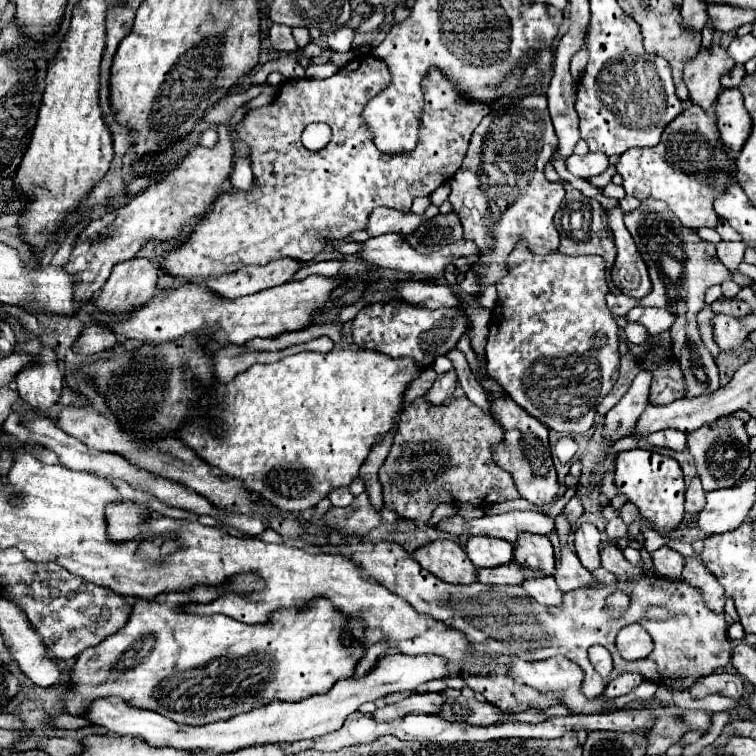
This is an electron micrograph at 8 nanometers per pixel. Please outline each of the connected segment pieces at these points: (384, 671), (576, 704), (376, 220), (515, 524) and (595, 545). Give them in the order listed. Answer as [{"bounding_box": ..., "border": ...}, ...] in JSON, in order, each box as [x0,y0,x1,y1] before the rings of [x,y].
[{"bounding_box":[83,655,455,753],"border":[[[383,655],[375,663],[375,667],[363,675],[361,679],[349,677],[337,681],[331,691],[323,695],[311,695],[303,701],[297,703],[269,703],[265,707],[253,709],[251,713],[241,713],[237,717],[219,721],[219,723],[209,723],[205,727],[189,727],[189,725],[179,725],[155,711],[149,709],[135,709],[133,705],[127,705],[119,697],[99,697],[95,699],[89,709],[83,713],[83,717],[99,727],[105,727],[111,733],[117,735],[141,735],[149,745],[167,745],[167,747],[177,747],[177,749],[191,749],[191,751],[215,751],[215,753],[231,753],[243,747],[255,747],[255,745],[265,745],[265,743],[281,743],[281,741],[299,741],[299,739],[311,739],[319,735],[327,735],[331,731],[337,731],[343,721],[357,711],[363,703],[367,701],[377,701],[389,693],[395,691],[415,691],[421,683],[433,681],[433,679],[445,679],[445,677],[455,677],[447,669],[447,661],[439,655]]]},{"bounding_box":[509,657,615,713],"border":[[[517,657],[511,659],[511,671],[509,671],[511,677],[517,677],[521,679],[525,685],[541,691],[541,693],[547,693],[547,691],[559,691],[563,697],[563,705],[569,707],[571,711],[575,713],[581,713],[581,711],[595,711],[595,713],[607,713],[607,711],[615,711],[611,707],[605,707],[603,703],[603,697],[599,699],[587,699],[583,693],[581,693],[581,679],[583,679],[583,673],[581,669],[571,663],[569,659],[565,657],[553,657],[553,659],[547,659],[547,661],[537,661],[537,663],[527,663],[527,661],[519,661]]]},{"bounding_box":[367,205,439,235],"border":[[[431,205],[423,215],[415,215],[415,213],[399,213],[395,209],[387,209],[387,207],[379,207],[371,213],[369,223],[367,223],[367,233],[369,235],[385,235],[385,233],[399,233],[399,235],[411,235],[415,233],[415,229],[435,217],[439,213],[439,209],[435,205]]]},{"bounding_box":[439,511,555,543],"border":[[[511,511],[503,515],[485,515],[481,519],[463,519],[463,517],[451,517],[439,525],[441,531],[461,535],[469,531],[471,535],[489,535],[489,537],[499,537],[509,543],[517,541],[517,533],[529,531],[529,533],[539,533],[547,535],[555,529],[553,517],[541,515],[537,511]]]},{"bounding_box":[575,523,601,571],"border":[[[583,523],[575,531],[575,551],[577,551],[577,557],[579,557],[581,565],[587,571],[593,571],[595,567],[601,565],[599,545],[601,545],[601,535],[599,535],[599,531],[597,531],[595,525]]]}]

